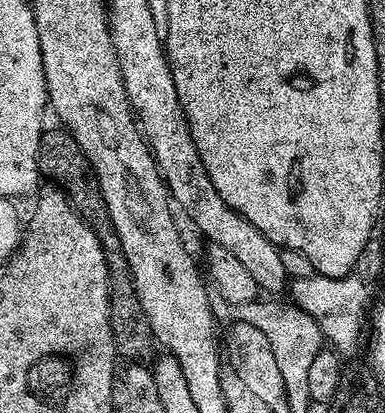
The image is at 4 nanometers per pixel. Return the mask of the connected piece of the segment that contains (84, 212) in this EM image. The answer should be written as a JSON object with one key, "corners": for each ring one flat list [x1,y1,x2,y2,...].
{"corners":[[60,127,46,128,39,143,37,144,37,169,43,178,44,184,54,185,56,192,70,206,77,205,75,216,77,224,89,234,96,242,95,248,102,258,109,260,113,269,121,269,123,258,121,256,121,245,115,235,115,227,111,223,109,213,105,210,105,203,98,192,98,186,94,180,94,173,89,162,85,160,84,154,77,148,77,143,68,133,64,133]]}

